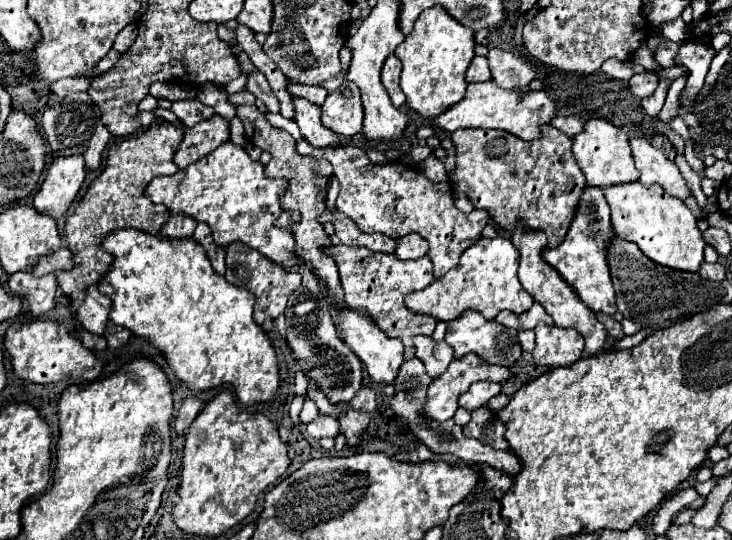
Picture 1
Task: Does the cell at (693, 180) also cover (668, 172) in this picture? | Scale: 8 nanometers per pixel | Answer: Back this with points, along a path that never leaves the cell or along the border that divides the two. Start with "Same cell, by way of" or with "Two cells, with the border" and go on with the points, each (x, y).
Two cells, with the border (667, 153), (669, 161), (674, 161), (681, 175), (683, 175), (683, 179), (685, 179), (689, 189), (691, 189), (691, 195)

